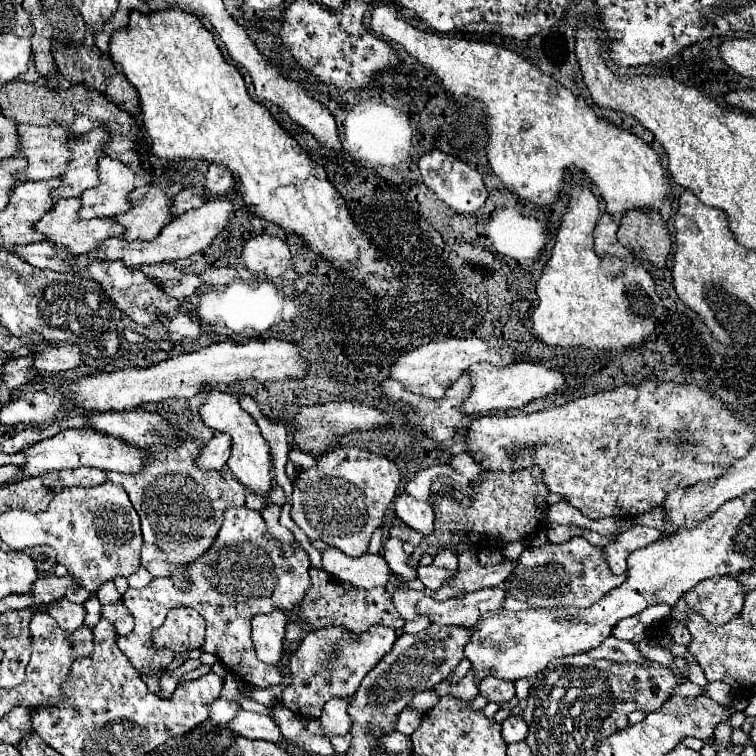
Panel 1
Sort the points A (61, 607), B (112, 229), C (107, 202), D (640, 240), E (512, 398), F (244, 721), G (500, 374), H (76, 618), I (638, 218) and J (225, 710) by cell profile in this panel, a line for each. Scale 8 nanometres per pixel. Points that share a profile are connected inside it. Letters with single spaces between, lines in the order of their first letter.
A H
B
C
D I
E G
F
J

